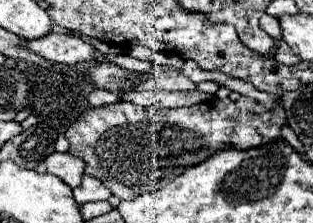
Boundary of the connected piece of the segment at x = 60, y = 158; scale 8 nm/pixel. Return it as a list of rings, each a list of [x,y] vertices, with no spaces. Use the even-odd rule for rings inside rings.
[[[52,153],[36,167],[36,171],[38,173],[52,173],[74,189],[82,181],[84,161],[80,157],[70,155],[70,153]]]

